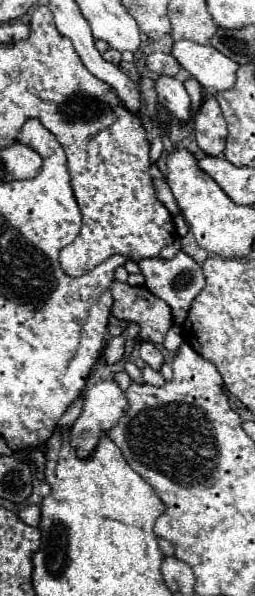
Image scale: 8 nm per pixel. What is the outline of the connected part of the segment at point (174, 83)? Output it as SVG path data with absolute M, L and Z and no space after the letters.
M160 75L156 79L156 93L158 101L178 119L178 121L190 121L190 97L184 89L184 83L176 77Z

